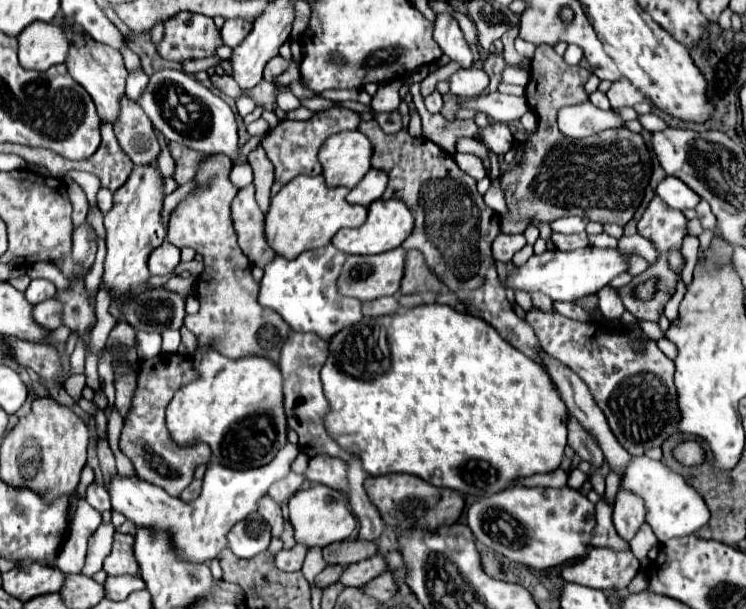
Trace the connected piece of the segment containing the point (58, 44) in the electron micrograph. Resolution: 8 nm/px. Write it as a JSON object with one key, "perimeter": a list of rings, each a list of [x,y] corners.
{"perimeter":[[[30,23],[18,35],[18,59],[24,69],[46,71],[52,65],[64,63],[68,55],[68,39],[56,23]]]}

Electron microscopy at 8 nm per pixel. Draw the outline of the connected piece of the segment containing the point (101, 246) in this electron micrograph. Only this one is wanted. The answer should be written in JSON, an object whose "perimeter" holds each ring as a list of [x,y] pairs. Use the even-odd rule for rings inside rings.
{"perimeter":[[[97,238],[97,252],[93,266],[85,277],[85,288],[90,296],[95,296],[104,271],[104,259],[107,248],[104,239]]]}

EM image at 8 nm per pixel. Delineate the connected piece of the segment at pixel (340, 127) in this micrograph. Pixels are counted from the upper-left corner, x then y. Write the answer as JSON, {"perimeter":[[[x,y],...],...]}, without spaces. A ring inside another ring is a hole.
{"perimeter":[[[330,107],[324,111],[316,111],[308,121],[282,121],[262,141],[262,147],[274,165],[274,175],[276,175],[274,181],[280,185],[286,185],[290,179],[298,175],[320,175],[322,167],[318,163],[318,151],[322,143],[334,133],[356,129],[358,123],[360,123],[360,115],[350,109],[342,109],[342,107]]]}

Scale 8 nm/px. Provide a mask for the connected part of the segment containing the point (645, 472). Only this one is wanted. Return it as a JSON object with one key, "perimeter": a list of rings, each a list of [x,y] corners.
{"perimeter":[[[646,455],[632,459],[622,483],[626,489],[638,493],[644,499],[644,503],[648,507],[646,523],[652,527],[652,531],[656,533],[660,543],[666,543],[672,537],[692,535],[696,529],[706,525],[710,519],[710,511],[708,511],[704,499],[700,497],[700,493],[692,485],[688,485],[688,481],[682,475],[674,473],[660,461],[648,459]]]}

